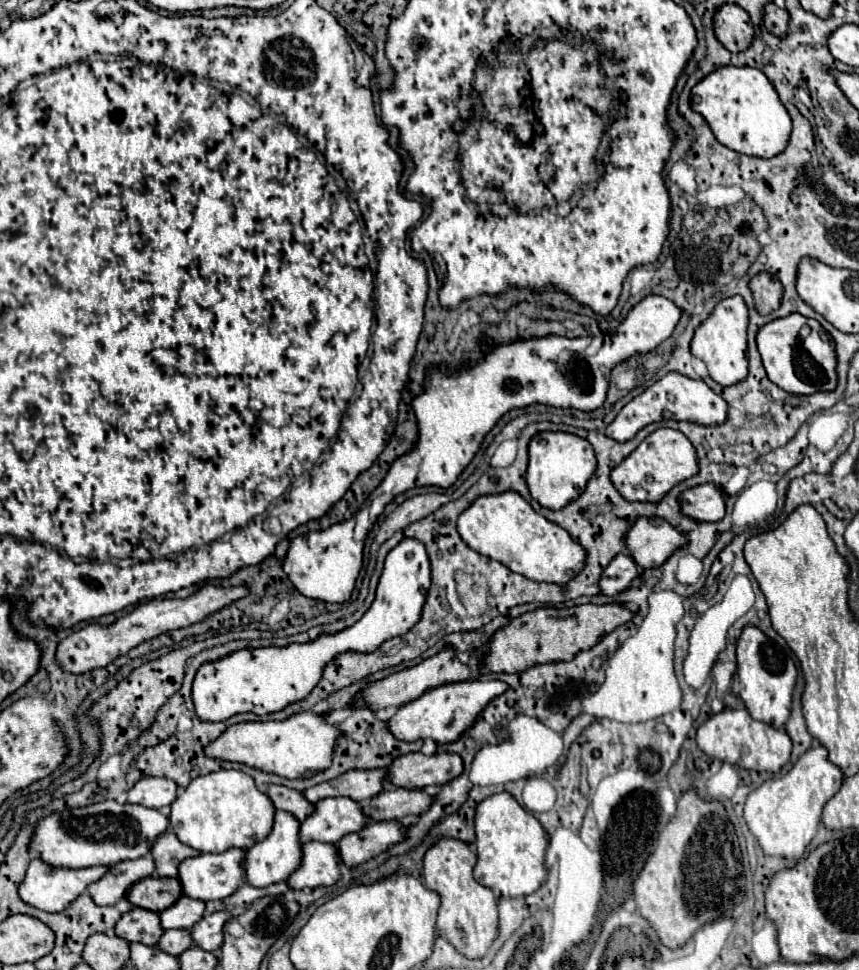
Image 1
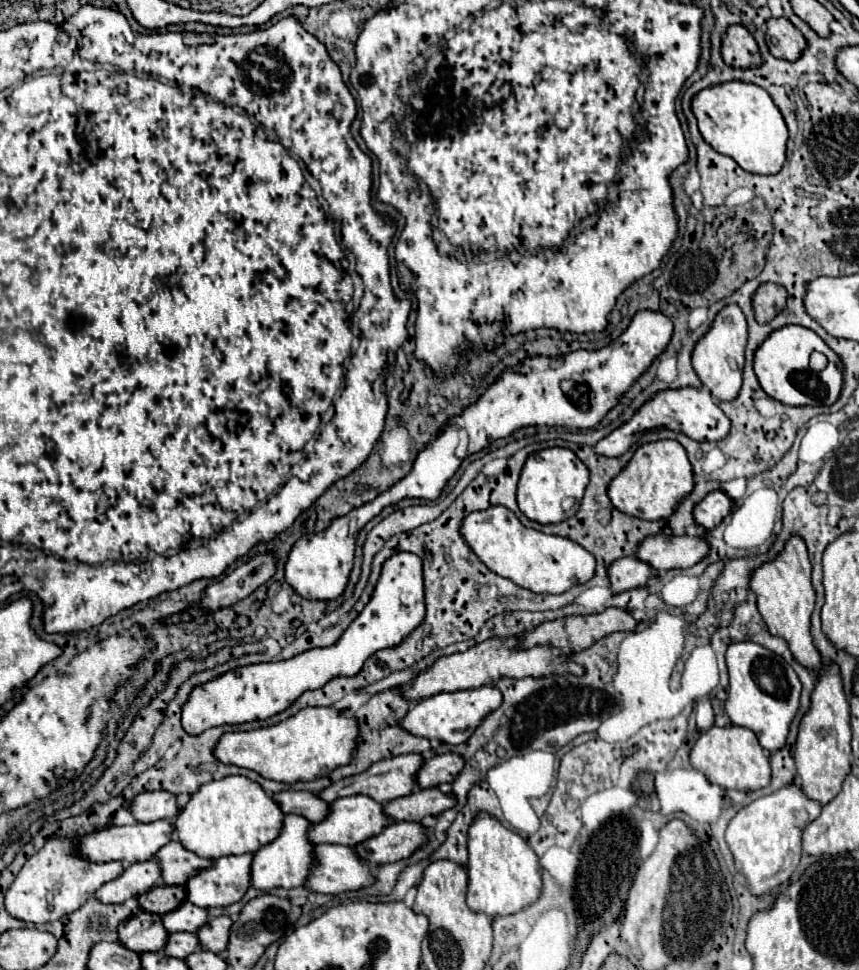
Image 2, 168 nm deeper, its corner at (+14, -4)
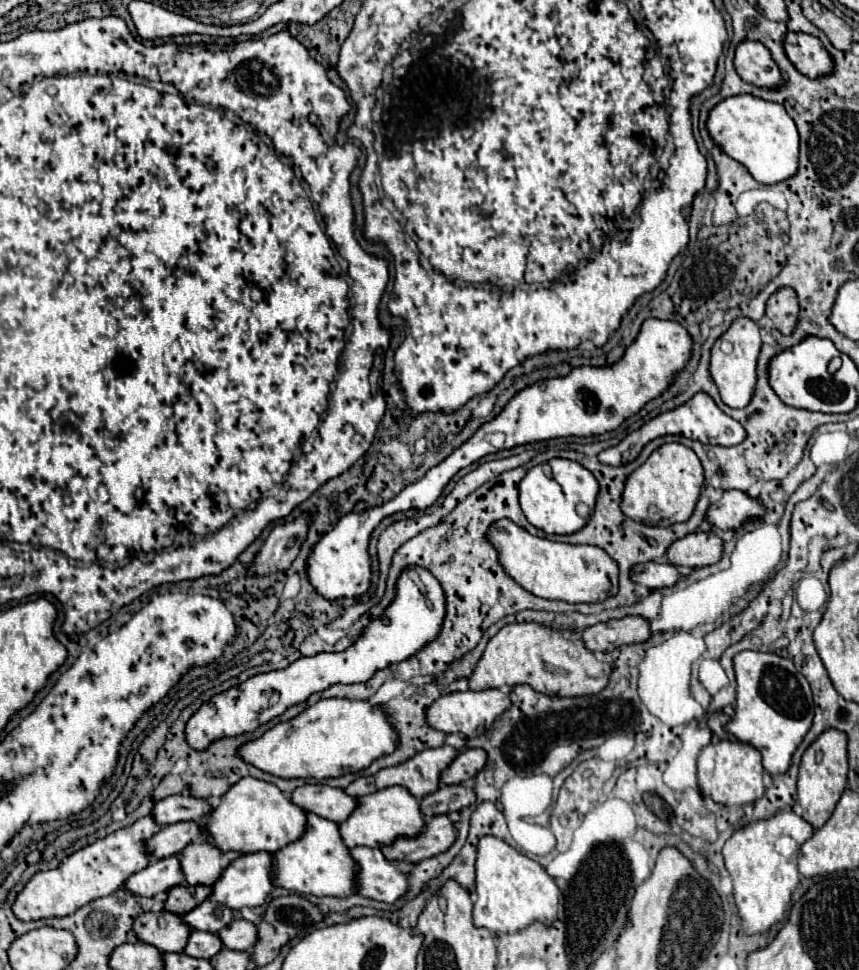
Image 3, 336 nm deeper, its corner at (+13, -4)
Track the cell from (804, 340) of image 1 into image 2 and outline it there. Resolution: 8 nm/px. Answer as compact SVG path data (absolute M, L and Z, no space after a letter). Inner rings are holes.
M797 324L773 330L755 350L753 368L761 388L771 398L789 406L831 406L841 392L841 360L813 330ZM813 350L827 356L827 366L821 372L809 368L809 356Z

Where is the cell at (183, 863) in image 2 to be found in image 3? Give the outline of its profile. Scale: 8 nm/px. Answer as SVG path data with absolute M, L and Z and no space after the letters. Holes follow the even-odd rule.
M202 838L202 842L192 842L186 850L182 850L182 872L186 882L192 886L212 886L222 876L226 866L240 856L240 852L224 852L216 848L212 840Z

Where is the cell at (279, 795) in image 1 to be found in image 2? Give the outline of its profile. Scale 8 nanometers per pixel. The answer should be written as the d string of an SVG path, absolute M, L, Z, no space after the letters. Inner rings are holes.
M285 790L273 794L273 800L279 804L283 814L297 814L307 818L309 822L321 822L329 810L327 802L321 802L313 792L293 792Z

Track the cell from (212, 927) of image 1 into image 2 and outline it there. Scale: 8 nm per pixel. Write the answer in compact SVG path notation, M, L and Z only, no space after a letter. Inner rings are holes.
M219 916L219 918L211 918L205 926L199 928L197 938L201 948L209 950L209 952L225 952L227 948L227 940L229 940L229 928L231 928L231 918L229 916Z

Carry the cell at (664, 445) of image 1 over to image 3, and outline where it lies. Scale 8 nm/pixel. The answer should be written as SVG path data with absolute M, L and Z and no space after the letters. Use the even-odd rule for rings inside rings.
M664 444L650 454L650 458L630 474L624 494L622 494L622 512L636 520L650 524L656 520L656 526L672 526L686 522L700 498L704 486L704 470L698 456L682 444Z

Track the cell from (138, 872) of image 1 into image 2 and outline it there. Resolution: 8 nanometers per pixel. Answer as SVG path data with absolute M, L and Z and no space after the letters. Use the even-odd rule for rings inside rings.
M155 860L135 862L127 866L119 878L103 884L95 892L95 898L103 904L119 904L119 902L125 902L127 898L145 894L159 882L161 882L161 872Z

